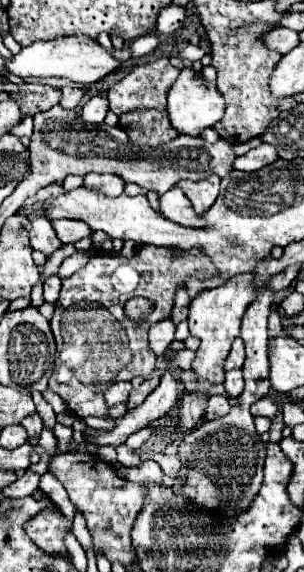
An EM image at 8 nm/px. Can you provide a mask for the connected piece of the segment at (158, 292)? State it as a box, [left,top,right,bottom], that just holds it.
[50,245,218,417]

